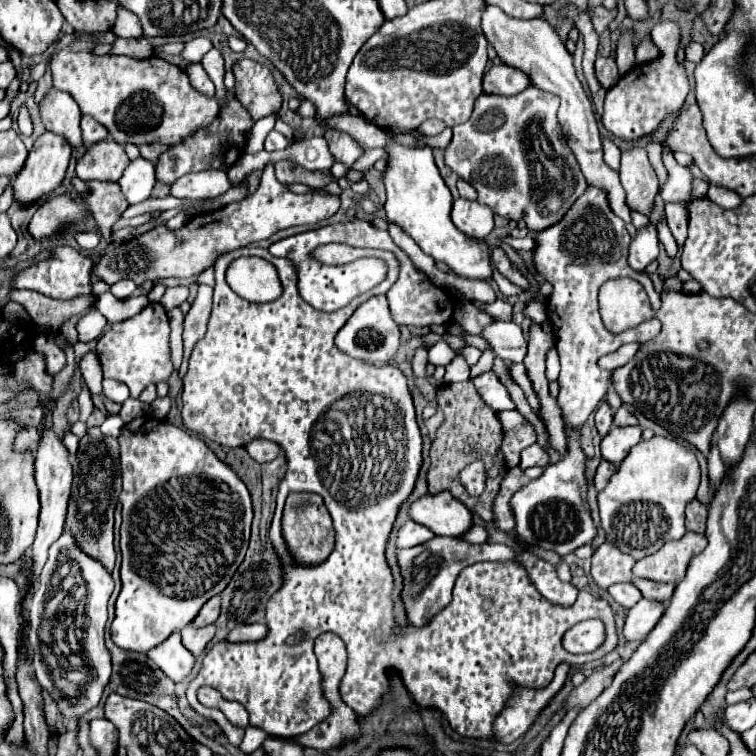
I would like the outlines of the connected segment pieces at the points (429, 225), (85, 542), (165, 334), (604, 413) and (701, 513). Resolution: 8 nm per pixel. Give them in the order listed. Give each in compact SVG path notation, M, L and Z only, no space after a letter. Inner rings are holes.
M389 143L387 147L389 167L383 175L383 183L387 189L385 213L387 221L399 225L415 243L435 259L435 263L445 263L455 275L467 279L491 279L491 261L489 261L489 245L479 239L471 239L459 233L449 217L453 197L449 187L439 175L439 169L433 161L433 151L429 147L409 149L397 143Z
M99 427L87 431L79 441L79 451L73 461L73 485L67 511L67 529L71 531L77 547L91 559L97 559L109 573L115 565L113 549L113 511L117 497L121 493L121 473L119 473L119 445L117 439L105 437Z
M149 303L135 317L113 323L99 339L97 339L97 355L103 367L105 379L117 379L125 383L131 391L131 397L137 399L141 391L149 383L167 381L173 373L173 365L169 359L169 317L161 303Z
M603 403L603 405L597 409L597 413L595 413L595 425L597 425L597 431L599 431L601 437L609 431L611 423L613 423L613 411L609 409L607 403Z
M693 499L687 503L687 509L685 509L685 525L687 525L687 531L695 531L695 533L705 533L705 525L707 525L707 515L709 515L709 509L707 505L703 505L701 501Z

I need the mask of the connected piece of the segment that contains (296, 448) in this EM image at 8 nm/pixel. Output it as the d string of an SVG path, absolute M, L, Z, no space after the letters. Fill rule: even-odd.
M321 245L315 251L317 261L321 263L349 263L361 257L379 257L387 263L387 277L381 285L373 287L365 295L353 299L341 311L325 313L313 309L309 303L301 299L297 293L297 269L289 259L275 257L267 249L261 247L239 247L237 251L229 251L229 255L221 255L215 263L215 295L213 295L213 309L207 323L207 333L197 345L193 347L189 369L183 377L183 425L185 429L205 435L207 439L227 445L227 447L243 447L253 437L275 441L287 457L287 473L279 483L277 493L277 509L269 529L269 537L273 547L281 553L287 553L287 543L281 531L281 517L283 505L291 491L305 491L317 493L323 497L329 515L333 517L333 525L337 531L337 547L331 551L329 559L319 565L289 565L289 583L269 599L267 609L267 625L269 637L259 643L229 643L221 641L215 643L213 649L205 655L203 667L199 675L187 687L187 699L191 707L207 719L213 719L221 731L227 735L229 743L239 747L243 741L245 729L235 727L227 721L227 717L219 709L203 707L197 699L197 691L203 685L215 687L223 699L239 701L245 705L249 713L249 725L261 727L273 737L291 739L309 731L321 719L325 719L331 709L321 693L321 675L317 669L317 659L313 653L315 639L331 631L341 637L347 647L347 671L341 679L339 691L343 701L361 715L371 713L379 703L381 695L389 689L387 671L389 667L395 669L413 699L423 707L437 707L443 711L451 727L463 737L485 737L491 739L491 723L495 715L501 711L505 701L511 697L511 683L519 683L523 687L545 687L553 679L553 671L559 663L567 661L570 666L578 666L593 659L599 659L615 649L617 635L615 635L615 621L613 611L605 599L593 597L591 593L580 591L574 606L555 607L547 599L543 599L533 583L529 581L525 569L519 563L503 561L503 563L473 563L465 567L455 581L452 600L441 613L437 613L431 623L423 629L405 627L403 631L395 633L393 625L393 611L391 611L391 571L385 563L385 543L393 521L397 517L399 505L409 497L413 491L419 467L421 467L421 433L415 423L415 409L413 399L407 387L405 375L393 367L393 363L363 363L341 353L333 339L335 333L347 323L353 311L373 295L387 293L397 279L399 263L393 253L377 251L377 249L355 249L349 245ZM259 255L269 263L275 263L281 283L283 295L273 303L249 303L235 295L229 287L225 273L229 263L239 257ZM363 393L371 395L371 405L363 403ZM585 619L601 619L605 623L605 643L585 655L573 655L563 649L563 635L575 623ZM293 633L301 633L301 641L295 645L285 645L285 639Z

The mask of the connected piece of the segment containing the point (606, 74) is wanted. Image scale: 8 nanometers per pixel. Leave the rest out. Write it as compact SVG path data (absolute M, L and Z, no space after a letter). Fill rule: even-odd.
M597 57L595 59L595 75L603 89L611 89L617 83L617 65L613 57Z

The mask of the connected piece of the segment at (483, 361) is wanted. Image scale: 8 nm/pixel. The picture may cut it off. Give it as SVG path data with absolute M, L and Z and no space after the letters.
M485 349L483 355L479 357L479 361L471 367L471 377L477 377L477 375L481 375L481 373L485 373L485 371L491 371L491 363L493 363L493 359L495 359L493 351Z

